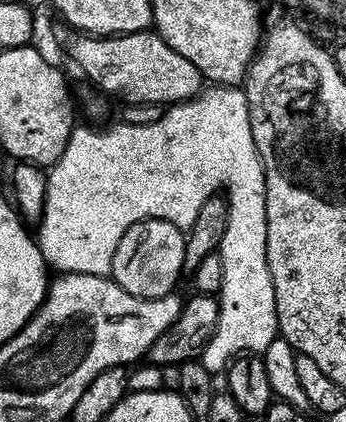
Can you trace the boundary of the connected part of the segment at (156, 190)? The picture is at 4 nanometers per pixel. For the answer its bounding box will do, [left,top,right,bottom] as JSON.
[35,86,279,374]

